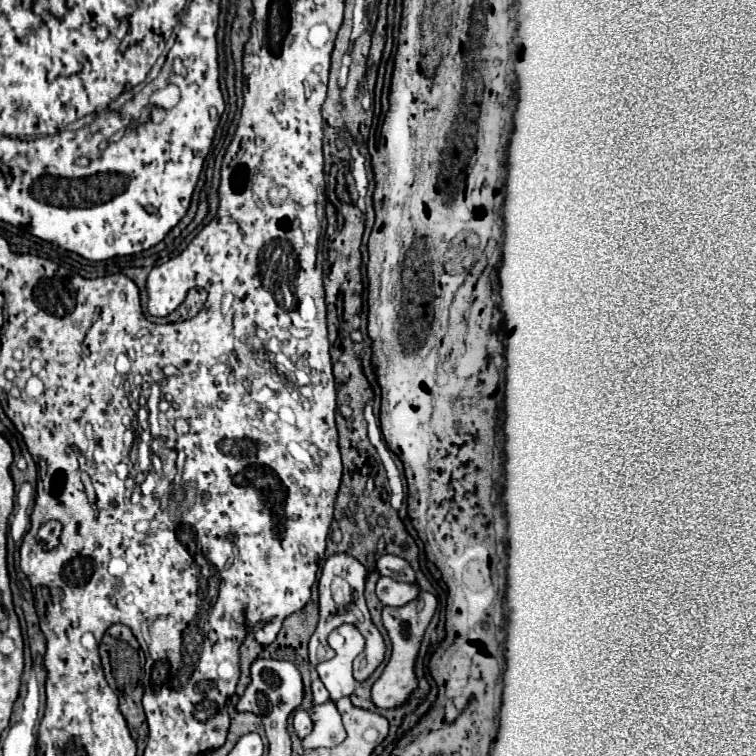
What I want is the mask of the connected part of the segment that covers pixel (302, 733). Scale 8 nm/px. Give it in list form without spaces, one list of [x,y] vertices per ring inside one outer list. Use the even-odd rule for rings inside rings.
[[[300,710],[300,712],[294,716],[294,730],[298,732],[300,738],[306,738],[306,734],[310,734],[312,728],[314,728],[314,722],[310,722],[310,714]]]

